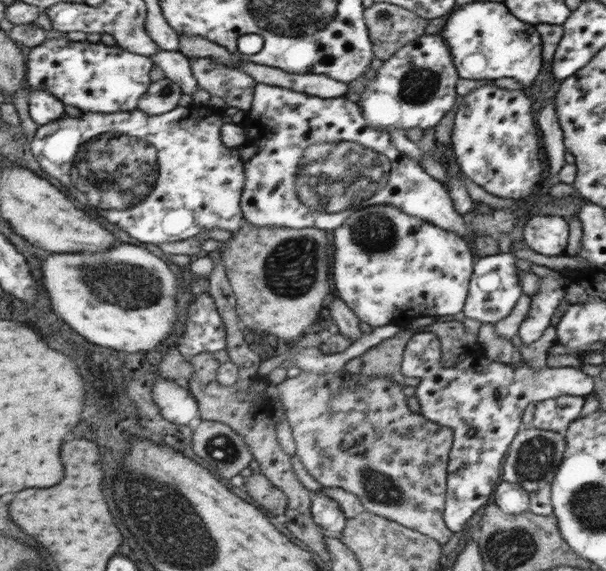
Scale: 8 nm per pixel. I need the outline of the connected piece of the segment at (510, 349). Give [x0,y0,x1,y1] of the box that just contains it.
[477,323,523,367]

